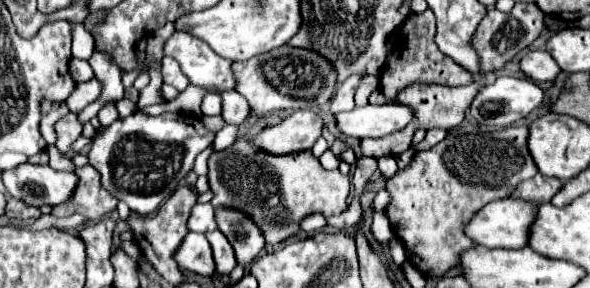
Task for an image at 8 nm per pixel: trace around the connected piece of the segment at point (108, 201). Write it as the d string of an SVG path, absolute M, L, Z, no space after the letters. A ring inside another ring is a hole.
M85 165L81 169L77 169L77 177L79 183L71 195L71 199L67 203L61 203L57 207L53 207L51 215L55 217L69 217L71 213L85 213L85 207L93 209L89 215L89 221L95 221L93 217L105 217L109 213L113 213L117 209L117 201L115 197L111 197L105 189L101 189L101 175L91 167Z

